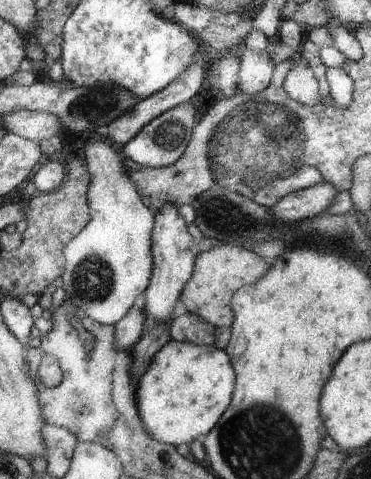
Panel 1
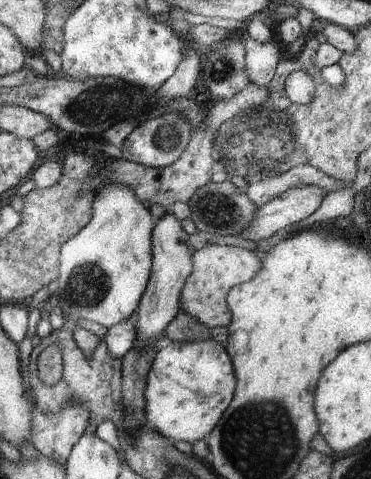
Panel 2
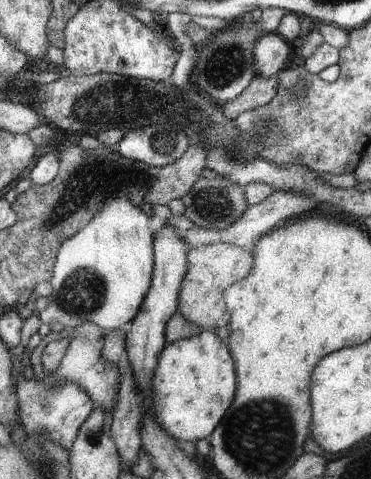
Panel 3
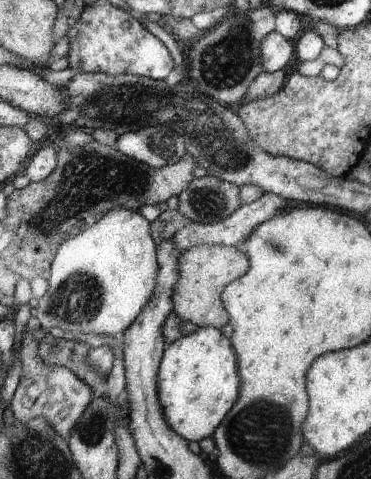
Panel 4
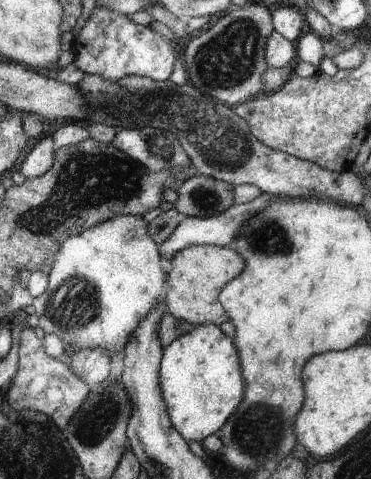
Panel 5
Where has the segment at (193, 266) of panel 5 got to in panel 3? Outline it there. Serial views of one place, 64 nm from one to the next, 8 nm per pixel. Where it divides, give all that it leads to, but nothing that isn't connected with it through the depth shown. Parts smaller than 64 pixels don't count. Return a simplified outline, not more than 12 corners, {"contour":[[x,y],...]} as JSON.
{"contour":[[227,244],[185,252],[165,342],[229,324],[223,290],[253,270]]}

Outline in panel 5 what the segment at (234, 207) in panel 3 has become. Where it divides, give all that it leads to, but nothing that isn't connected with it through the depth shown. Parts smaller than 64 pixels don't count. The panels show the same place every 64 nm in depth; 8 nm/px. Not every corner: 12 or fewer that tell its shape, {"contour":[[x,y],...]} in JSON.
{"contour":[[195,174],[175,188],[173,210],[195,218],[231,206],[233,186]]}

